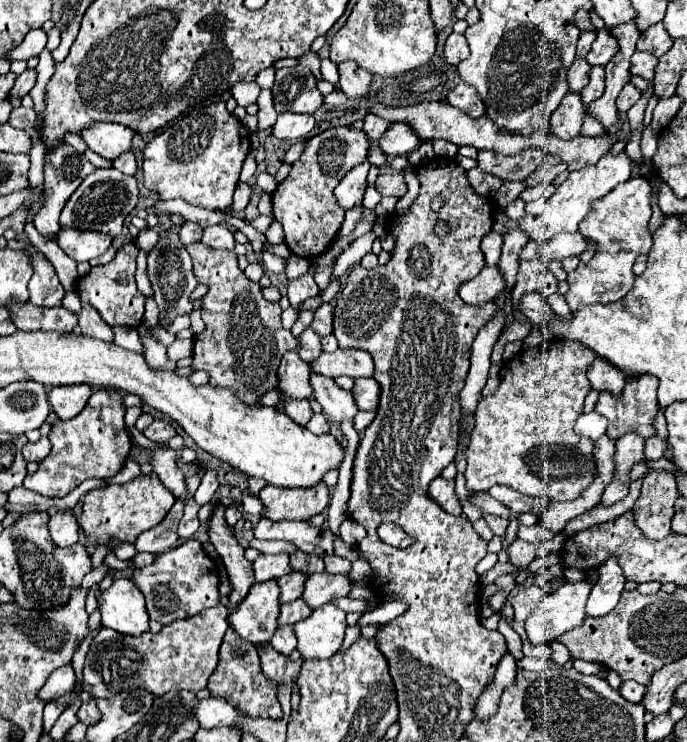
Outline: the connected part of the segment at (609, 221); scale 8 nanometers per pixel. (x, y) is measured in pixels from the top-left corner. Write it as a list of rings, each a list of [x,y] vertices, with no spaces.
[[[636,176],[636,178],[630,178],[628,182],[624,182],[622,186],[616,186],[610,194],[606,194],[606,198],[600,198],[598,202],[594,202],[594,212],[590,214],[590,218],[586,218],[586,222],[582,222],[580,226],[580,232],[586,234],[586,236],[592,236],[594,240],[598,240],[598,252],[594,254],[594,258],[590,262],[582,262],[574,272],[568,274],[568,286],[570,290],[566,292],[566,302],[570,306],[570,310],[578,310],[580,306],[584,304],[610,304],[610,302],[616,302],[620,300],[636,282],[636,274],[632,270],[636,258],[640,254],[648,254],[650,248],[652,248],[652,236],[648,232],[648,220],[652,216],[652,188],[650,184],[642,178],[642,176]]]

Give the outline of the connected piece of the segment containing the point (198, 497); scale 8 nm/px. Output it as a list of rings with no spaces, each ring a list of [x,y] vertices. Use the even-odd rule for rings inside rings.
[[[206,470],[204,478],[202,478],[202,482],[200,482],[200,486],[198,486],[196,494],[194,494],[196,504],[202,506],[202,504],[210,502],[214,498],[216,490],[218,490],[218,472],[216,470]]]

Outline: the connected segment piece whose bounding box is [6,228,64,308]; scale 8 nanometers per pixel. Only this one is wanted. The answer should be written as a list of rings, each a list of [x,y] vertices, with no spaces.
[[[12,228],[6,230],[6,240],[22,240],[26,244],[26,254],[30,256],[30,264],[34,268],[34,274],[30,278],[28,290],[30,290],[30,302],[34,306],[60,306],[60,300],[64,296],[64,288],[56,276],[54,266],[48,262],[48,258],[30,242],[28,234],[14,232]]]

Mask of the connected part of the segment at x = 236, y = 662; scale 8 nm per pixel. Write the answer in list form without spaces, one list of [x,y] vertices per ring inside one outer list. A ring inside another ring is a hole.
[[[232,630],[226,632],[226,638],[220,650],[218,670],[214,670],[214,674],[210,676],[208,690],[212,692],[212,696],[230,698],[234,706],[238,706],[240,710],[246,710],[246,714],[252,714],[252,718],[258,718],[258,716],[260,718],[280,718],[282,716],[282,708],[276,698],[276,686],[264,678],[262,668],[260,668],[260,658],[258,654],[254,654],[254,644],[240,642],[240,638]],[[236,652],[242,652],[242,654],[236,656]]]

